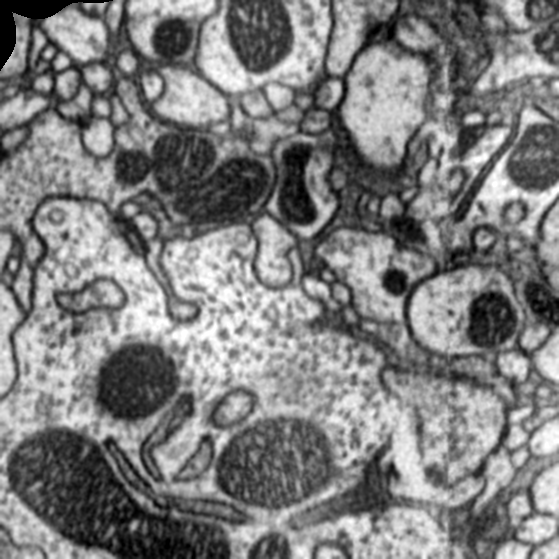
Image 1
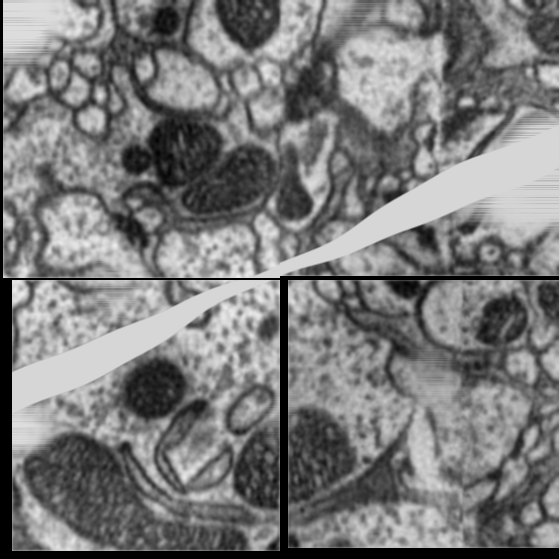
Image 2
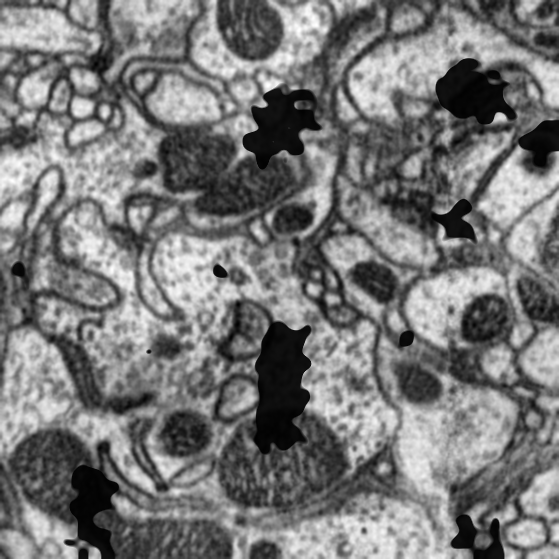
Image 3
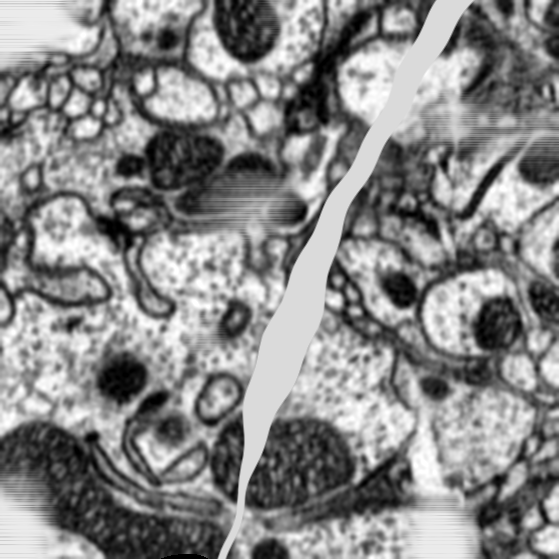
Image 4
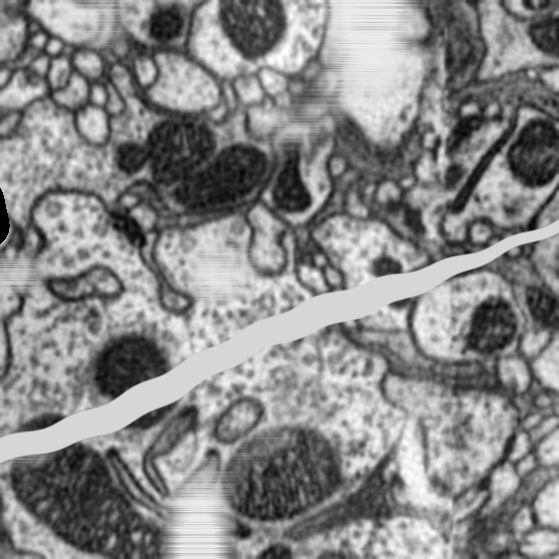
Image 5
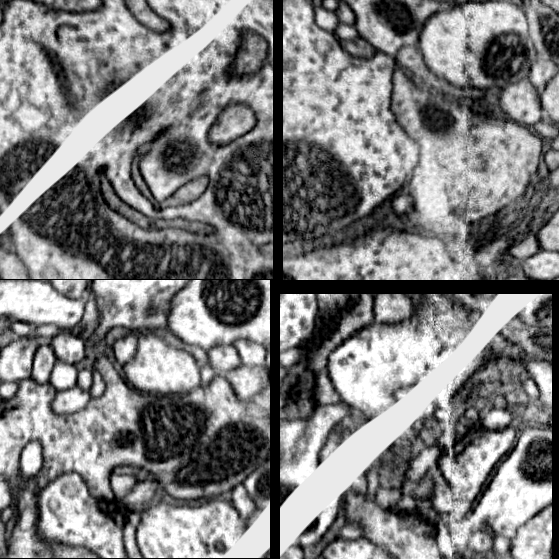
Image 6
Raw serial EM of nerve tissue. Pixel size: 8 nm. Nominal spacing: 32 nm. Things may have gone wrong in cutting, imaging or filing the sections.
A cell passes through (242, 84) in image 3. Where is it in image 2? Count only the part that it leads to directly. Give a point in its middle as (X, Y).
(248, 85)

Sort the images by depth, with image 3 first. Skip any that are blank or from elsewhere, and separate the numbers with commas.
3, 6, 4, 2, 5, 1

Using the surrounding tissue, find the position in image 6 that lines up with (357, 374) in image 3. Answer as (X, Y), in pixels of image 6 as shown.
(372, 107)

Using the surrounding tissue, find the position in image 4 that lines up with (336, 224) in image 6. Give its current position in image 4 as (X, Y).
(327, 494)

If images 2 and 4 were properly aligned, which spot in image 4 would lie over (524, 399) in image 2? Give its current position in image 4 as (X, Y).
(526, 406)

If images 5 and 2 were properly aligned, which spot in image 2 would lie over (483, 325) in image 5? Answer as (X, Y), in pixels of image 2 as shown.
(495, 319)

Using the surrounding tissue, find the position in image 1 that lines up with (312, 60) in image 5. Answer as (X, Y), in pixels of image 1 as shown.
(316, 70)

